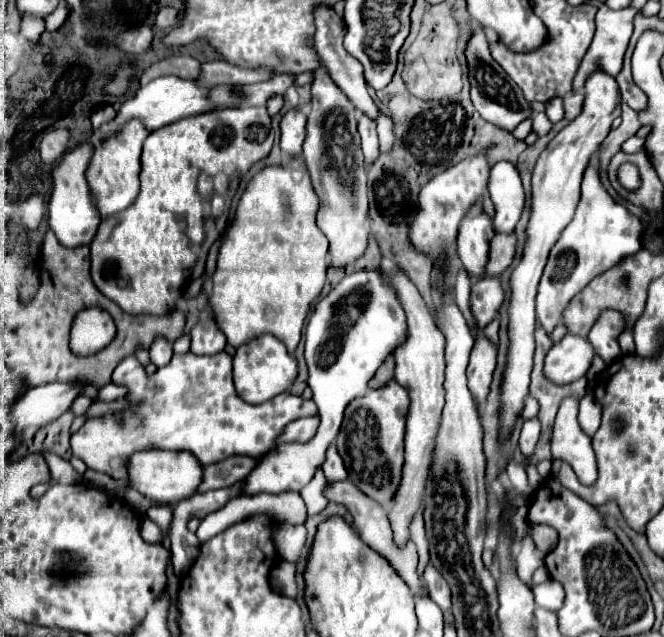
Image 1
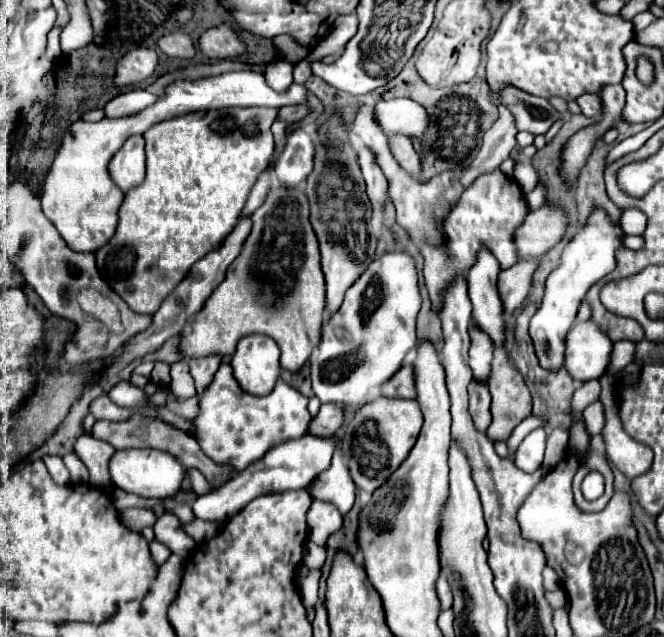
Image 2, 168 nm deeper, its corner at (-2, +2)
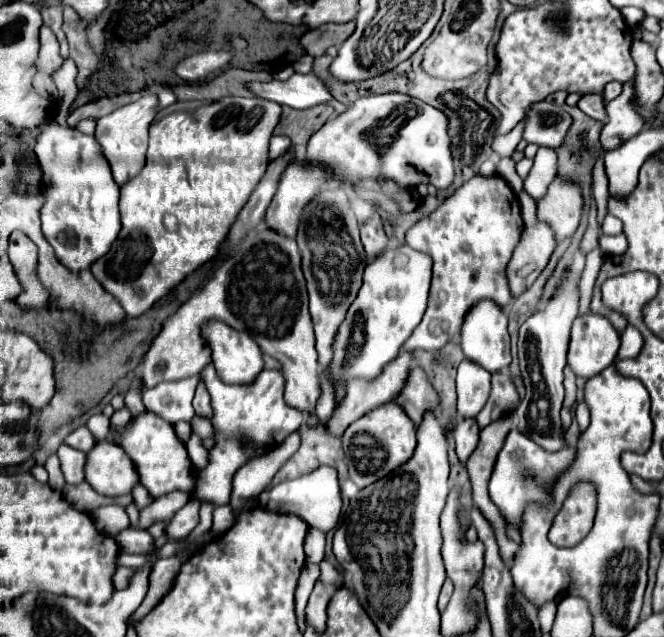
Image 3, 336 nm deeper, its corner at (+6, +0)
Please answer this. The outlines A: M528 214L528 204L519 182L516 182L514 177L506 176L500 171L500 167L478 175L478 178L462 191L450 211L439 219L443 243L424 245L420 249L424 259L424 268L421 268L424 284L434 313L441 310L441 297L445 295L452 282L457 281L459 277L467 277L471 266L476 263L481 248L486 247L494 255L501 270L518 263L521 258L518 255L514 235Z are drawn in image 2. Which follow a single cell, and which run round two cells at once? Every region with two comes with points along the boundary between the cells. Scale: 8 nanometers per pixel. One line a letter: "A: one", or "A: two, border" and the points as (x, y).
A: one

